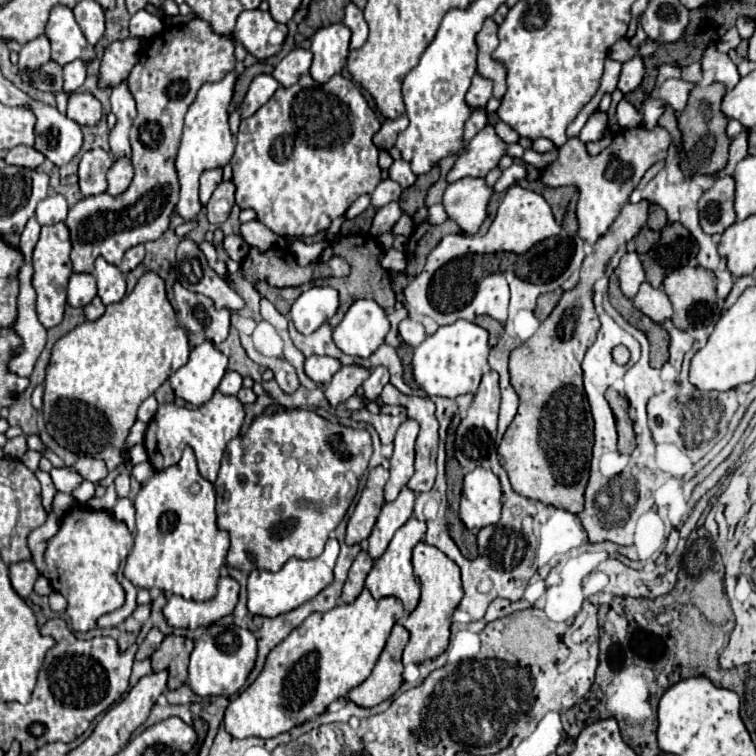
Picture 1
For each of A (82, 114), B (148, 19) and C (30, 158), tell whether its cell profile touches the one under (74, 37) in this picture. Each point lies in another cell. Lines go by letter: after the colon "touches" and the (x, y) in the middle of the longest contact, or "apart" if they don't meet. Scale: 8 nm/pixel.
A: apart
B: apart
C: apart

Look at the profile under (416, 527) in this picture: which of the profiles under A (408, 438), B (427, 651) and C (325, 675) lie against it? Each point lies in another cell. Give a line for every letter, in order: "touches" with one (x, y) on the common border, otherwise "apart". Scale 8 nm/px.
A: apart
B: touches (416, 578)
C: touches (387, 596)

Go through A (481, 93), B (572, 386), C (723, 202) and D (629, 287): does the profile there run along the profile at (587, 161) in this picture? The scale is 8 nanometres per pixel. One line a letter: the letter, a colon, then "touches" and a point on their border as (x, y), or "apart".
A: apart
B: touches (611, 224)
C: apart
D: apart

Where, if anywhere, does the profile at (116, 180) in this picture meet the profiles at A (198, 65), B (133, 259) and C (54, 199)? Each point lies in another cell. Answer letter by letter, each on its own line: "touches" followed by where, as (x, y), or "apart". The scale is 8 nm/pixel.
A: touches (128, 186)
B: apart
C: apart

